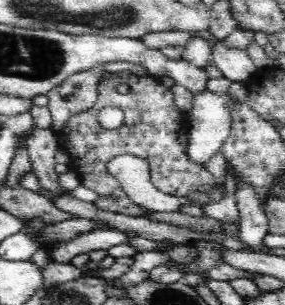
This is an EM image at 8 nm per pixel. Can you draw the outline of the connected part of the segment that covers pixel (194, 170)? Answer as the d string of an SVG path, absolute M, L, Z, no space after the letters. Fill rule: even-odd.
M127 74L124 77L111 76L99 82L98 98L94 106L83 112L73 114L73 116L65 122L65 126L60 131L61 134L63 134L62 136L68 137L62 138L63 144L61 149L69 155L70 159L67 162L67 166L78 174L80 185L83 186L83 188L94 190L102 196L94 202L97 208L133 217L145 217L147 209L135 204L127 197L127 193L123 192L119 181L107 171L107 162L113 160L113 158L119 156L119 154L134 154L148 162L150 179L157 190L178 197L186 197L189 192L206 193L215 187L215 177L208 168L205 168L204 165L197 164L196 161L193 161L191 157L187 155L189 127L189 114L187 114L187 116L182 116L182 114L178 112L178 108L176 108L174 103L173 94L169 92L168 87L157 82L156 76L153 78L149 78L149 74L145 76L132 74ZM105 106L119 106L119 108L123 110L124 121L119 128L105 129L101 127L101 123L97 120L97 112Z

